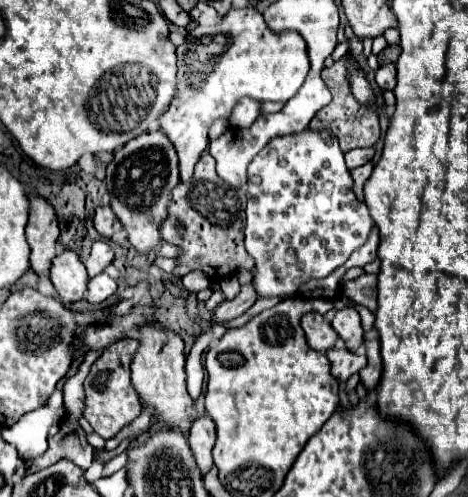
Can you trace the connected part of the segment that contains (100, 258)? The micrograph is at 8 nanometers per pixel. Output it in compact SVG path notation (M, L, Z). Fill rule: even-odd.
M96 241L92 245L90 257L86 261L86 269L88 269L88 277L94 277L98 273L102 273L110 263L114 261L114 251L110 247L108 241Z

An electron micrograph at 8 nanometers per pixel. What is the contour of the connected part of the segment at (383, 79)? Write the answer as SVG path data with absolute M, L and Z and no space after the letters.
M382 65L376 71L376 83L380 85L380 89L394 89L396 85L396 65Z

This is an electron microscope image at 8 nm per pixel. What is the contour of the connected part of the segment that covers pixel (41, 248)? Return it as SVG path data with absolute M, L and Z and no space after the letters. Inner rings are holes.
M30 197L30 221L26 239L30 245L30 269L38 277L48 277L52 259L56 257L58 219L54 209L42 197Z

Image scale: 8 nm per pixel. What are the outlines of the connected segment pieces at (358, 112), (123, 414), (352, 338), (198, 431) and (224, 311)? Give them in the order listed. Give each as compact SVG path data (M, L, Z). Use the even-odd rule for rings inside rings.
M350 53L344 55L340 61L336 61L332 67L325 67L322 71L322 79L332 93L332 103L326 105L326 109L320 109L314 119L310 121L310 129L314 131L330 131L338 137L340 149L346 153L356 147L372 147L380 137L380 125L378 125L378 111L374 107L358 105L354 97L350 97L350 81L346 81L346 61L350 59Z
M120 339L112 343L110 347L102 351L102 355L90 367L90 373L84 381L84 391L86 391L84 417L92 425L92 429L104 439L114 437L124 425L132 423L142 413L136 391L132 389L132 383L130 383L130 361L134 357L136 347L138 347L136 339ZM120 347L128 347L128 349L122 349L122 357L120 357Z
M340 309L332 317L332 327L336 329L338 337L344 341L346 349L352 353L364 343L364 331L360 325L360 315L356 309Z
M198 417L188 431L188 443L190 443L196 465L202 475L206 475L214 465L212 463L214 439L216 439L216 429L214 429L214 423L210 421L210 417Z
M244 285L242 291L232 299L232 301L222 301L216 309L214 309L214 317L210 321L210 327L208 331L214 327L214 325L220 325L222 321L232 321L236 317L240 317L252 303L256 301L256 291L252 285Z

